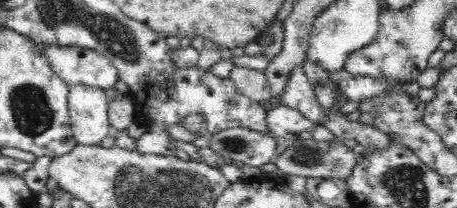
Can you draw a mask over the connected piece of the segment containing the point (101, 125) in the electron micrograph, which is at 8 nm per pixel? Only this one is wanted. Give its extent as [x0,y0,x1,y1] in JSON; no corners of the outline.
[67,84,110,145]

